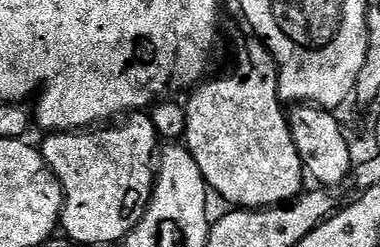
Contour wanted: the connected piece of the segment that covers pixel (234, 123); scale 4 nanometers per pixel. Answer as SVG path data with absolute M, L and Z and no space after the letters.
M248 37L237 49L236 67L240 71L224 75L221 79L209 78L187 96L188 116L183 142L194 161L198 161L198 169L202 169L202 177L208 182L209 188L215 194L217 191L226 202L232 203L228 205L236 209L287 205L305 190L306 172L302 157L298 157L289 127L289 116L280 97L280 71L268 48L255 37Z

